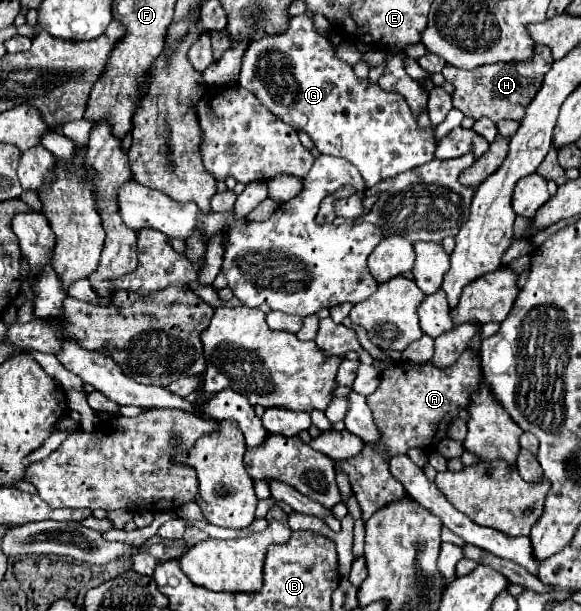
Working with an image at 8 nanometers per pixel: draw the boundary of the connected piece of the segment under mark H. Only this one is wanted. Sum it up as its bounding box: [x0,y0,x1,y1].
[442,45,554,123]

